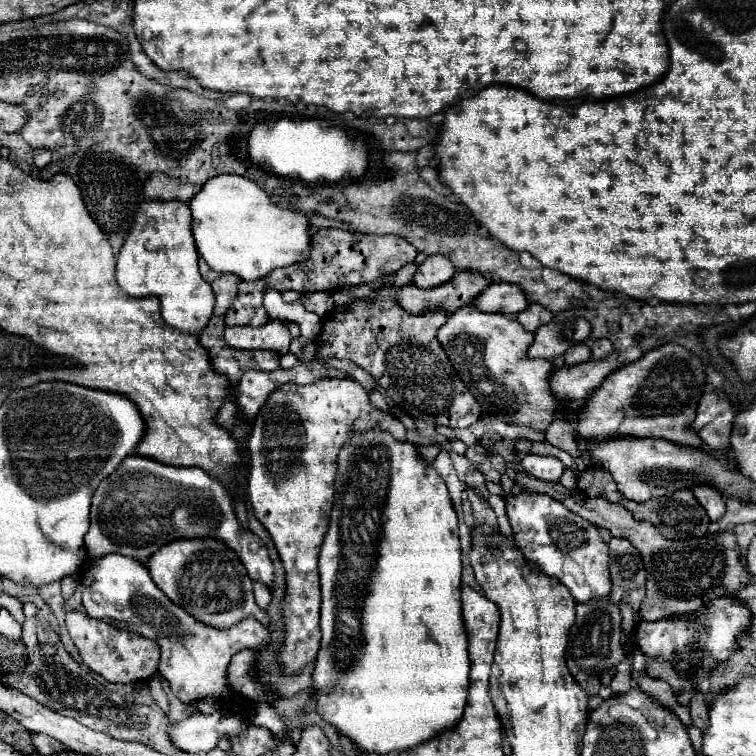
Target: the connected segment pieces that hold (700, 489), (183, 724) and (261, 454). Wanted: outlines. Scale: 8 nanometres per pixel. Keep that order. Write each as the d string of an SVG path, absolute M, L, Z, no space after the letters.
M695 484L695 488L691 488L695 498L699 500L699 504L707 510L711 522L719 520L725 514L725 502L723 496L719 496L719 492L715 492L715 488L707 488L707 484Z
M215 712L215 714L193 714L185 720L173 722L169 720L167 734L175 748L181 748L183 752L209 752L217 746L217 740L221 736L229 738L237 732L241 732L243 716L231 714L231 712Z
M321 378L307 386L297 384L283 384L273 392L267 402L257 412L251 434L249 434L249 486L247 494L253 504L255 516L271 534L281 562L287 572L287 602L285 602L285 624L287 624L287 638L283 642L283 650L279 652L279 662L285 674L297 674L305 664L313 662L319 652L321 632L319 632L319 604L321 604L321 590L319 590L319 574L317 574L317 556L325 532L329 528L329 516L333 506L333 482L335 482L335 464L337 452L347 440L347 434L355 432L361 434L369 428L383 428L391 432L397 440L405 438L405 426L393 418L389 412L375 408L369 402L367 390L355 380L331 380Z

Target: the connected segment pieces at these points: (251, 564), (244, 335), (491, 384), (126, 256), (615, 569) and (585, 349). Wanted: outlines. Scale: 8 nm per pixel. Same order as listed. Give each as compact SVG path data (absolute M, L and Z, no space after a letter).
M131 454L119 464L119 468L107 476L93 494L91 502L91 528L85 536L85 550L89 560L103 558L111 552L131 556L139 562L177 538L205 538L213 536L231 546L253 582L273 586L275 568L269 558L269 550L261 540L243 530L231 506L231 496L223 484L211 478L201 468L177 468L167 466L137 454Z
M269 320L261 328L235 326L225 328L225 342L237 350L271 350L279 354L289 352L291 336L279 320Z
M469 304L449 314L447 324L439 328L437 336L461 380L481 404L483 418L495 416L507 424L531 426L537 432L545 432L555 414L565 414L573 422L579 420L577 410L571 410L565 400L551 396L551 384L547 384L547 380L551 380L555 364L527 356L533 334L527 332L515 316L487 314Z
M149 200L137 210L133 228L117 256L117 282L135 296L157 296L163 320L181 332L201 334L211 318L215 294L197 268L197 248L191 236L189 204L181 200Z
M611 538L609 542L609 568L611 568L611 602L619 604L623 592L635 586L645 586L645 568L639 550L625 538Z
M577 344L577 346L571 346L567 352L565 352L565 362L567 364L579 364L579 362L585 362L591 358L591 350L587 344Z

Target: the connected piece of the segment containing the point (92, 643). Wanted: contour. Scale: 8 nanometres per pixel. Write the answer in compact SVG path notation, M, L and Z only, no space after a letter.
M67 612L65 616L67 630L81 652L83 662L97 674L101 674L107 682L115 684L135 684L137 680L149 680L157 672L159 664L159 648L153 640L147 640L139 634L119 630L101 620L93 620L81 612Z

